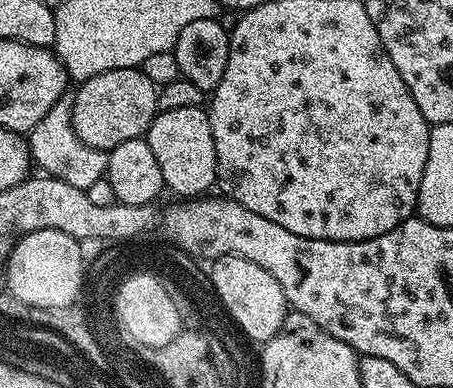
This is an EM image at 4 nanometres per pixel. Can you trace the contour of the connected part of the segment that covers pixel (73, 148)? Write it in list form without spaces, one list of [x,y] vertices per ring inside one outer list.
[[[63,95],[57,104],[42,117],[41,121],[28,133],[28,149],[32,161],[44,169],[50,177],[61,178],[74,187],[87,189],[103,178],[107,170],[107,154],[85,144],[76,134],[71,118],[74,99]]]

